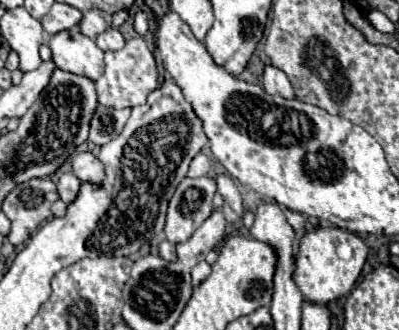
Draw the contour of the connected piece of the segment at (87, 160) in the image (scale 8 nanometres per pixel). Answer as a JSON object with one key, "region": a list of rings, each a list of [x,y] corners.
{"region":[[[81,151],[81,153],[75,153],[73,155],[73,173],[81,179],[81,181],[93,181],[93,183],[99,183],[103,179],[103,165],[101,161],[89,153],[89,151]]]}

